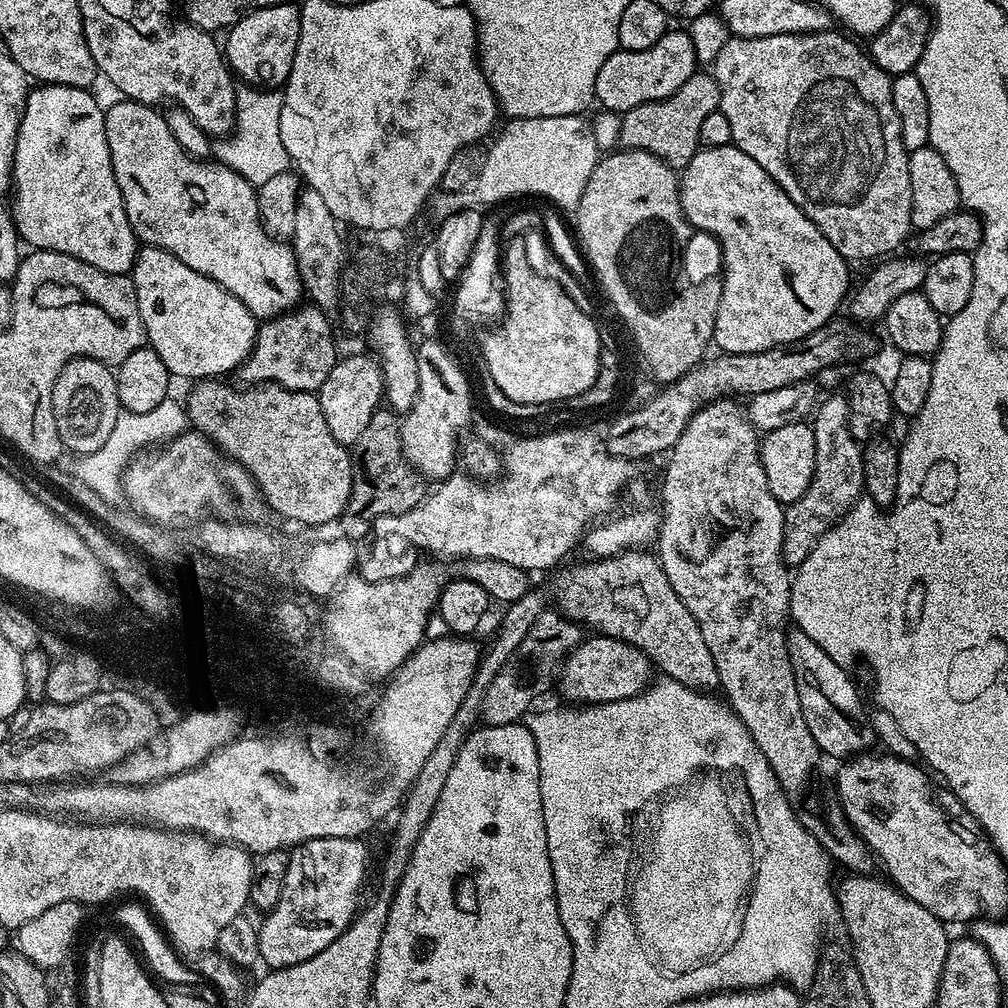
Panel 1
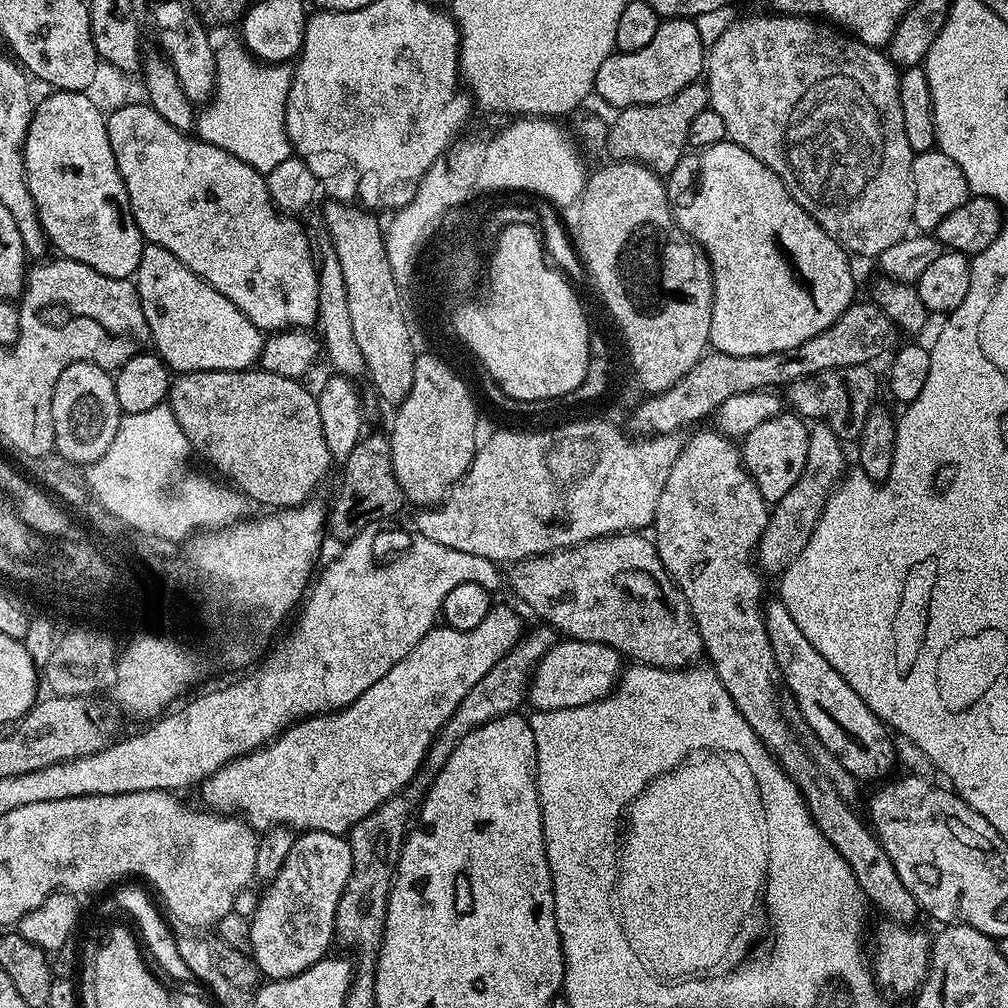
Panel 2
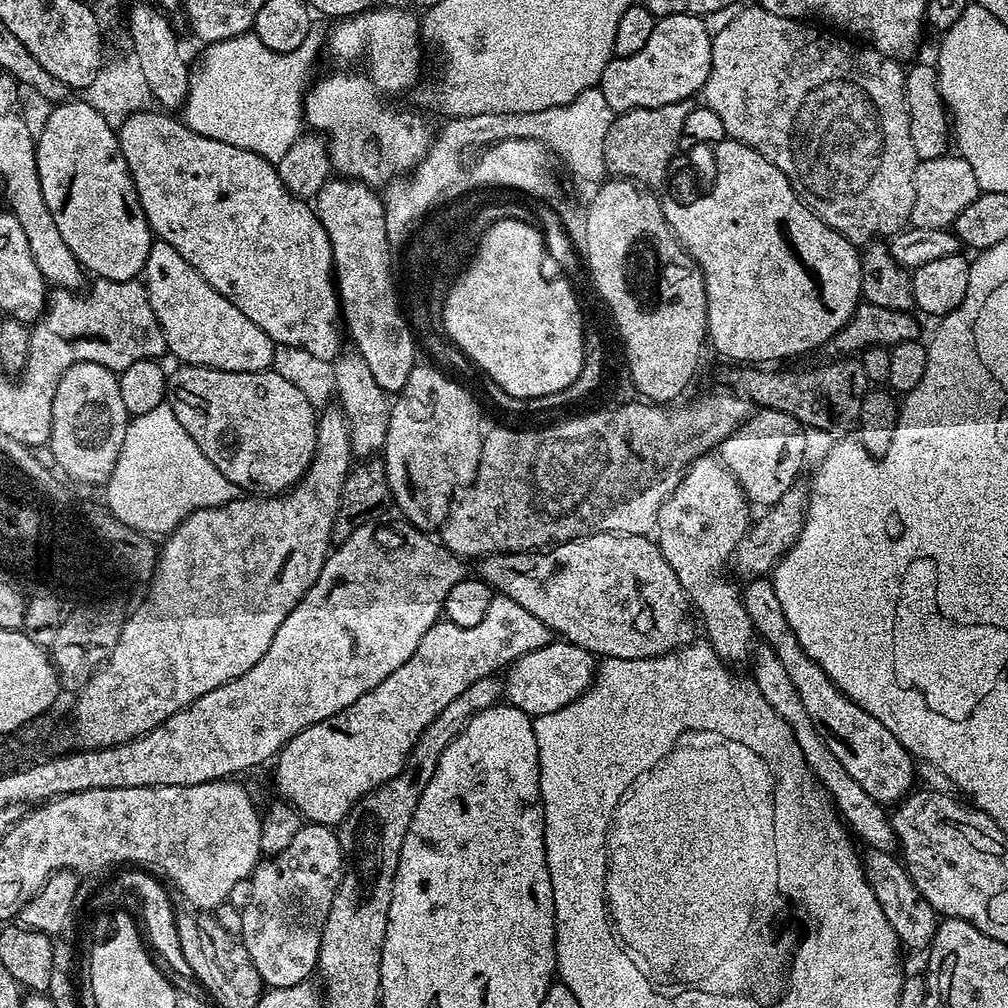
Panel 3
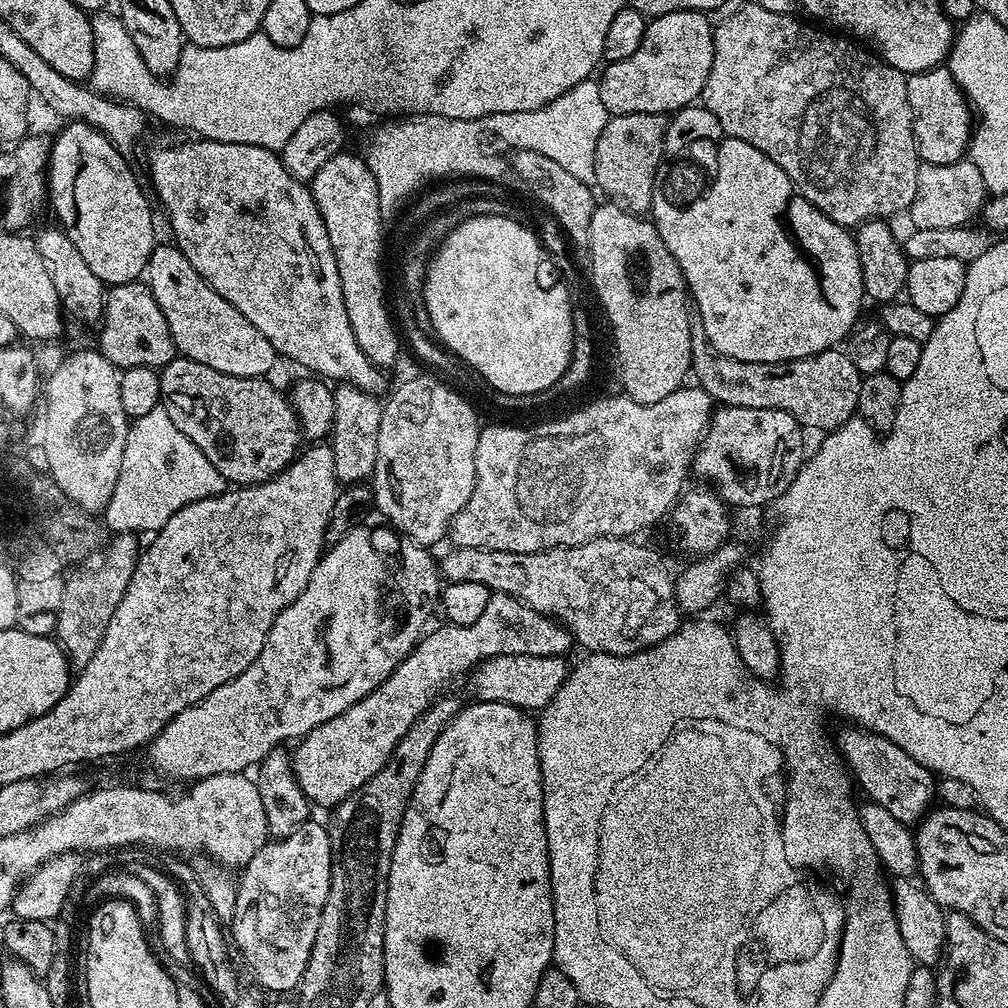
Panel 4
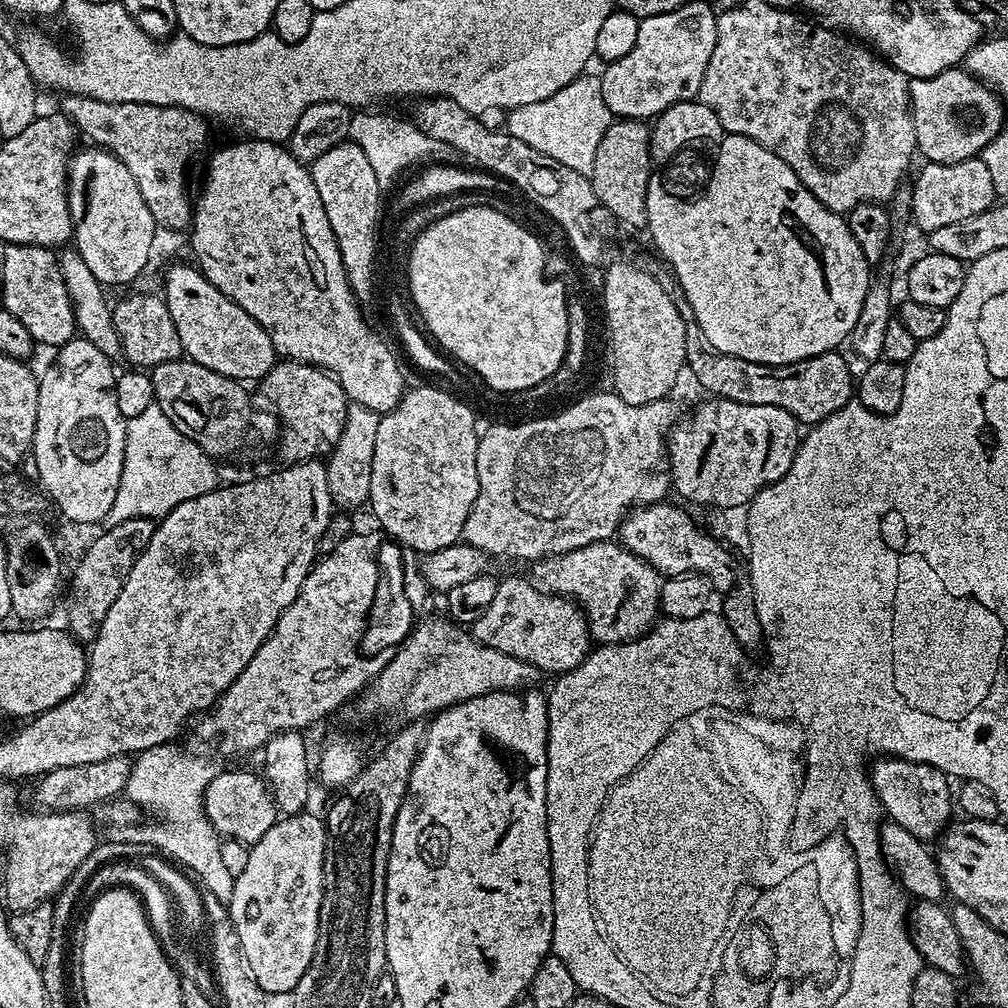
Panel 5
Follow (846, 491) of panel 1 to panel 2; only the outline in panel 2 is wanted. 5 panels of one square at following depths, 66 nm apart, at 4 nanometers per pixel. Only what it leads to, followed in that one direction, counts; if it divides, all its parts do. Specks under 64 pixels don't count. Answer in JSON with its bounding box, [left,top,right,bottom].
[758,422,845,574]

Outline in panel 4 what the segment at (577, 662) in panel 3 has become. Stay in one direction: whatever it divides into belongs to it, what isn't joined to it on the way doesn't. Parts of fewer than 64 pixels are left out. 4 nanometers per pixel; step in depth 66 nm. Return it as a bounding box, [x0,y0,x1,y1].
[471,654,570,710]

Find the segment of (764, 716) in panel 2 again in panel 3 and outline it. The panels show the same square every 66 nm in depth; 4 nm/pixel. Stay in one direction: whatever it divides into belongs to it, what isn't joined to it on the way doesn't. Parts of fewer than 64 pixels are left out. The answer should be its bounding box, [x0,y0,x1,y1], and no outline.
[654,454,938,949]

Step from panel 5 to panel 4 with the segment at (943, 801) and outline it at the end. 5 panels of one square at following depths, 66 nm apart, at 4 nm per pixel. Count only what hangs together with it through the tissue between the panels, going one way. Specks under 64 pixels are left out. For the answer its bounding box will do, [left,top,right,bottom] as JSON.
[840,726,937,826]

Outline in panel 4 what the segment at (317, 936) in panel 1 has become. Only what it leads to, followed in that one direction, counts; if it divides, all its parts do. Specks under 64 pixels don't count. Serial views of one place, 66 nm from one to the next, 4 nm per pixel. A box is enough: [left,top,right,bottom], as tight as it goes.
[230,818,332,994]

